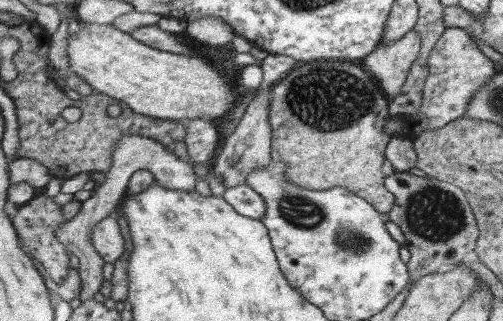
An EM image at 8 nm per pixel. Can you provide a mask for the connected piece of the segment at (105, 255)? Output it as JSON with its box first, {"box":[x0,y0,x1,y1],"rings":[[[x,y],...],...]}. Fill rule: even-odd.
{"box":[91,218,127,263],"rings":[[[104,218],[93,231],[91,242],[105,263],[115,263],[127,252],[127,240],[115,218]]]}

